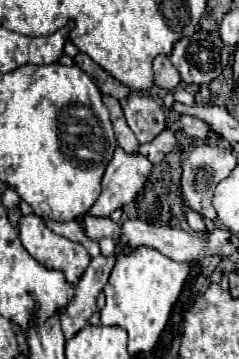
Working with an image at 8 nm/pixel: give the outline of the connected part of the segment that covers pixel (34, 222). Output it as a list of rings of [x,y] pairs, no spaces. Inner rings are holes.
[[[37,214],[21,216],[19,238],[25,250],[37,262],[41,262],[45,268],[63,270],[67,282],[71,284],[75,284],[89,266],[89,252],[81,244],[49,230]]]

